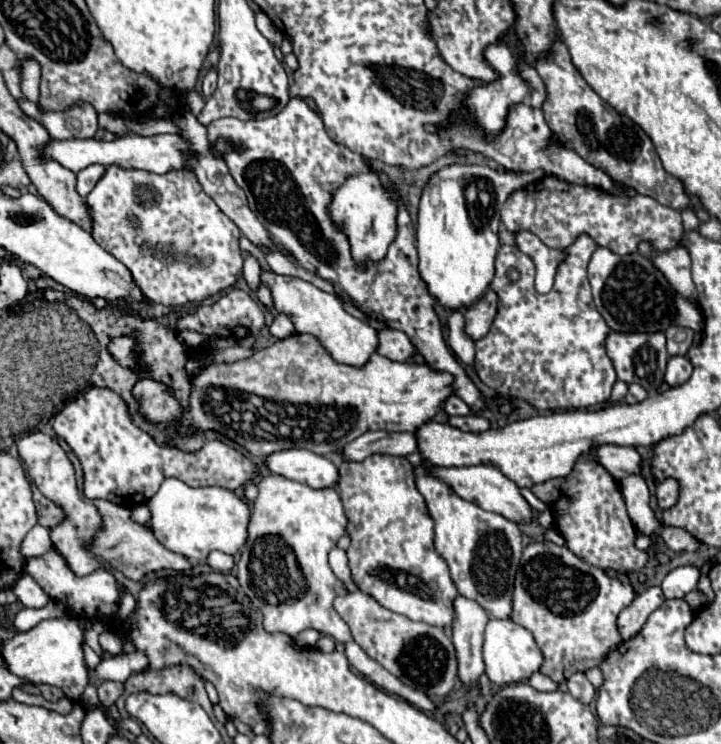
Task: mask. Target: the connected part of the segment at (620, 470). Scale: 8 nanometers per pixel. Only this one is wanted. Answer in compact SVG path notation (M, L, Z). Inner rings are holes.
M602 445L602 449L594 449L598 453L598 461L620 481L628 475L640 473L640 453L634 447L620 445Z

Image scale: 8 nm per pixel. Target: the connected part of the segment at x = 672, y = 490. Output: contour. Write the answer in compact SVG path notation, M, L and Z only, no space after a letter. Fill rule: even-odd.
M672 477L664 479L662 483L658 483L658 489L656 489L658 507L660 507L662 511L670 509L670 507L672 507L672 505L678 501L678 491L680 491L678 481L676 481L676 479L672 479Z

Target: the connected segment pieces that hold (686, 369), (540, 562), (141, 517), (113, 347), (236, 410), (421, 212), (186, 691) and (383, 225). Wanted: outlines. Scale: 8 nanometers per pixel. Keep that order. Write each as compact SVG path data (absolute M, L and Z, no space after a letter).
M670 357L668 359L668 367L666 367L666 375L664 375L664 381L670 385L670 387L676 387L676 385L682 385L688 381L692 373L692 365L688 361L688 357Z
M530 541L524 547L520 567L516 573L516 587L514 587L514 611L512 621L532 631L538 647L544 655L544 665L540 673L554 679L556 683L564 683L576 671L588 671L598 667L602 657L614 649L622 637L618 633L618 613L628 607L634 599L634 589L628 581L628 575L602 571L598 567L586 565L582 559L574 557L566 547L554 545L550 541Z
M140 503L140 505L132 507L130 515L132 515L132 519L134 519L136 523L142 523L142 525L146 525L146 523L150 521L150 511L146 509L146 505L144 505L144 503Z
M118 337L114 341L110 341L110 353L114 353L114 357L126 365L126 367L136 367L136 359L132 357L132 347L134 347L134 337Z
M292 335L290 341L296 337L296 345L294 343L288 343L282 341L280 345L272 345L268 349L262 349L258 353L254 353L252 357L248 359L242 359L242 361L236 361L236 363L220 363L220 365L210 365L206 367L204 371L200 371L194 379L192 379L192 395L190 395L190 409L188 411L182 411L182 407L178 405L178 401L168 393L168 389L164 385L160 385L158 381L148 381L148 379L142 379L138 381L138 385L134 387L134 397L140 399L140 405L142 405L142 413L150 419L150 421L162 421L162 423L184 423L184 425L190 425L198 431L220 431L222 435L230 437L232 441L236 441L238 445L242 445L250 455L254 457L268 457L276 451L284 451L284 449L308 449L308 451L314 451L318 455L328 455L328 453L334 453L338 449L342 449L342 445L346 445L346 439L348 443L354 441L354 437L360 437L362 433L366 431L376 431L376 429L382 429L382 431L414 431L418 429L420 425L432 421L432 417L442 409L444 401L454 395L454 389L452 389L452 383L454 383L454 377L446 371L436 371L432 369L430 365L426 363L412 363L412 361L390 361L388 357L382 357L378 353L372 353L372 359L368 359L362 367L352 367L352 365L344 365L344 363L338 363L330 357L330 353L324 349L324 345L314 337L314 335Z
M468 163L446 165L430 175L422 189L418 207L418 269L430 289L430 295L434 295L446 309L468 307L488 289L494 277L494 257L500 247L500 209L512 191L542 177L544 173L540 169L520 175L512 171L498 173L486 165Z
M186 665L178 667L164 667L160 671L146 671L146 673L132 673L124 681L124 693L118 697L116 707L122 717L128 717L124 709L124 701L130 693L150 691L150 693L176 693L184 699L190 699L204 707L206 713L212 715L212 703L204 691L202 679Z
M368 171L348 177L338 189L338 193L334 193L330 213L334 217L334 223L340 225L350 237L352 257L360 265L366 261L380 261L386 255L386 249L390 241L394 241L396 233L396 205L392 201L392 195L382 189L382 183L376 173Z

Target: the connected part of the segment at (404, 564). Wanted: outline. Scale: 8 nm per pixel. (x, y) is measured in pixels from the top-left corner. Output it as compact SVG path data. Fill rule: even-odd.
M372 455L366 461L340 463L338 481L340 499L348 517L348 535L352 545L348 547L350 569L356 585L362 593L370 593L386 609L406 615L412 621L422 621L436 627L452 627L454 623L454 599L458 589L450 577L446 561L434 547L434 521L428 515L428 507L414 483L414 467L406 457ZM380 571L392 571L392 577L380 577Z

